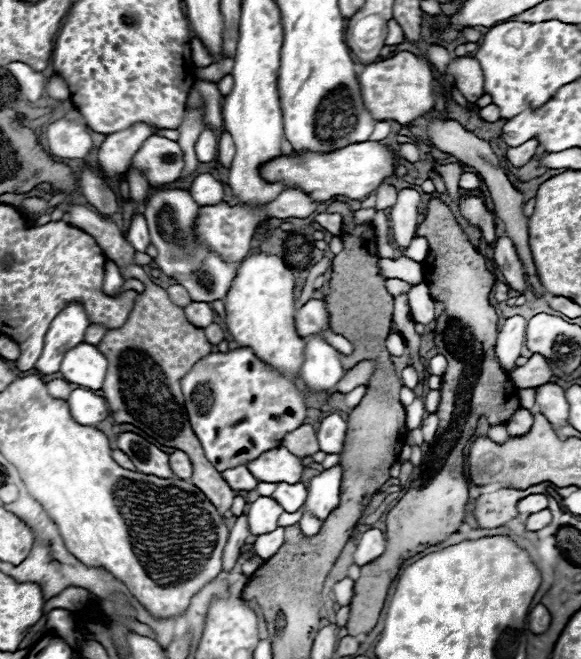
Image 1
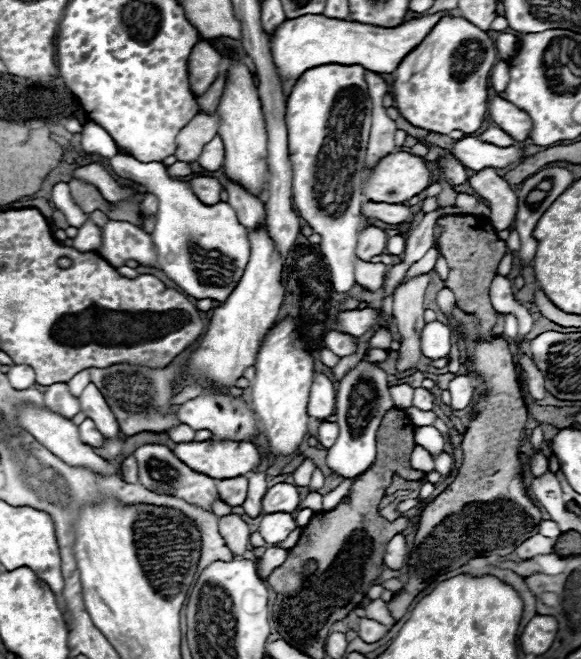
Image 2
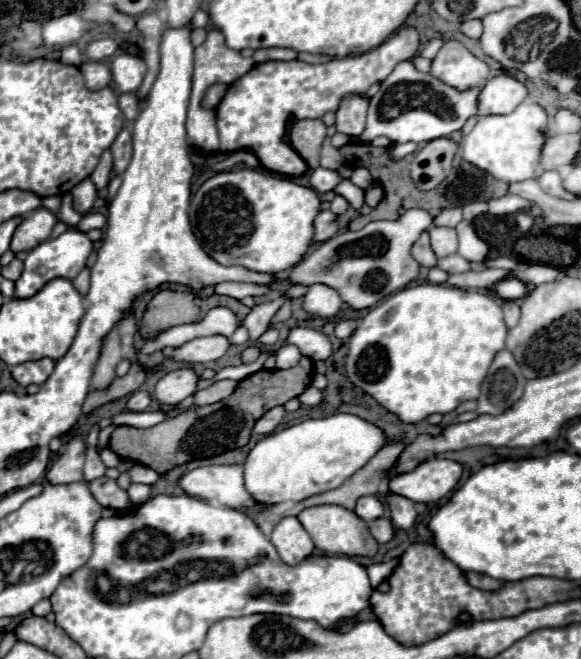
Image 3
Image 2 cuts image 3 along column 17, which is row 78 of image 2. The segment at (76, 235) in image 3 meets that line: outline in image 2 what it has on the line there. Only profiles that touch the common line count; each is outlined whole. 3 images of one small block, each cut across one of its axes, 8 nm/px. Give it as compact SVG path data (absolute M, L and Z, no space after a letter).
M438 12L428 18L412 18L398 28L378 28L378 26L346 22L346 20L340 22L318 14L300 16L296 20L284 20L278 26L276 34L272 36L272 56L280 70L284 94L288 96L294 82L306 70L322 64L346 64L346 66L360 64L364 66L364 70L372 70L378 74L394 72L402 62L402 58L424 40L424 36L442 18L442 14L444 12Z

